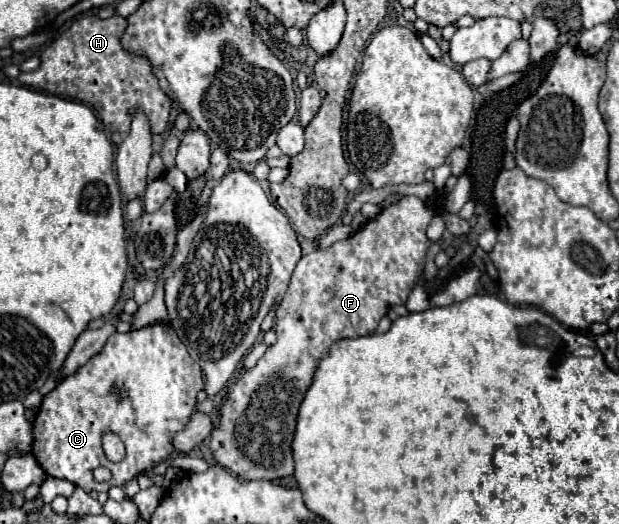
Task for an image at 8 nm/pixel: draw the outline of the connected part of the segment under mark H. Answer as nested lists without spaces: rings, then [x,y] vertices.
[[[80,17],[72,23],[68,31],[64,31],[42,51],[40,67],[32,73],[20,73],[18,79],[32,89],[90,105],[108,131],[118,131],[126,135],[132,111],[134,107],[140,107],[150,119],[152,133],[162,133],[168,125],[172,99],[160,89],[148,57],[128,53],[122,47],[120,37],[124,29],[124,17]]]

